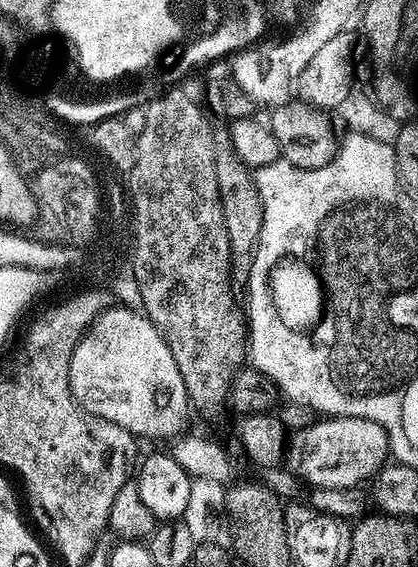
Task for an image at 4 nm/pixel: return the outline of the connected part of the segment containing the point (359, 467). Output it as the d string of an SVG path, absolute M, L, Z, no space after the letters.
M322 416L314 421L318 422L304 427L303 430L296 431L288 442L288 460L290 456L291 462L289 465L292 467L293 473L305 485L307 482L308 487L320 489L357 487L364 478L373 477L383 466L387 465L390 441L384 430L380 428L380 424L363 418L336 418L333 416Z

